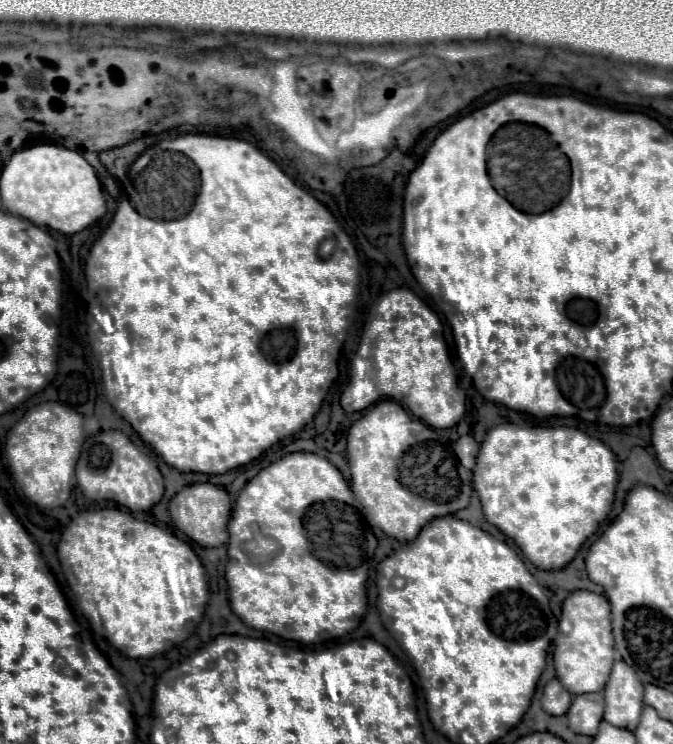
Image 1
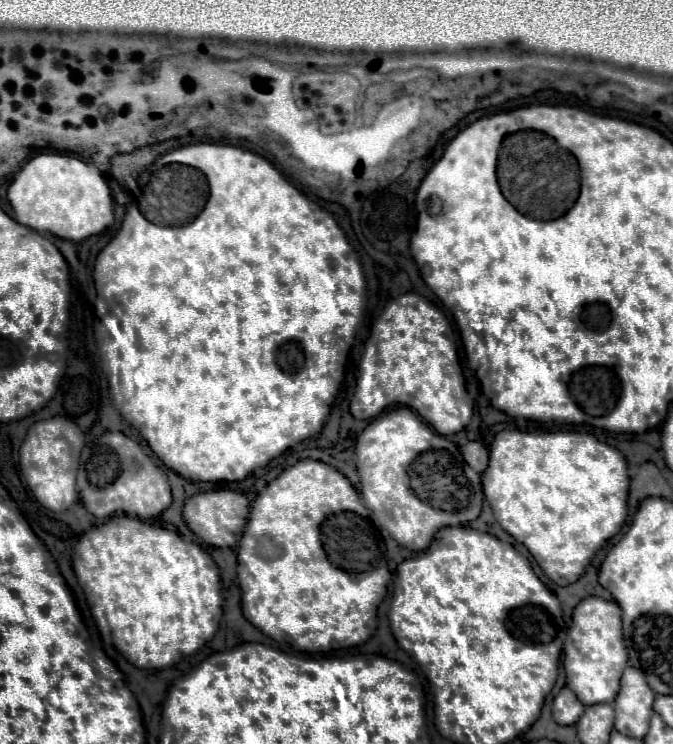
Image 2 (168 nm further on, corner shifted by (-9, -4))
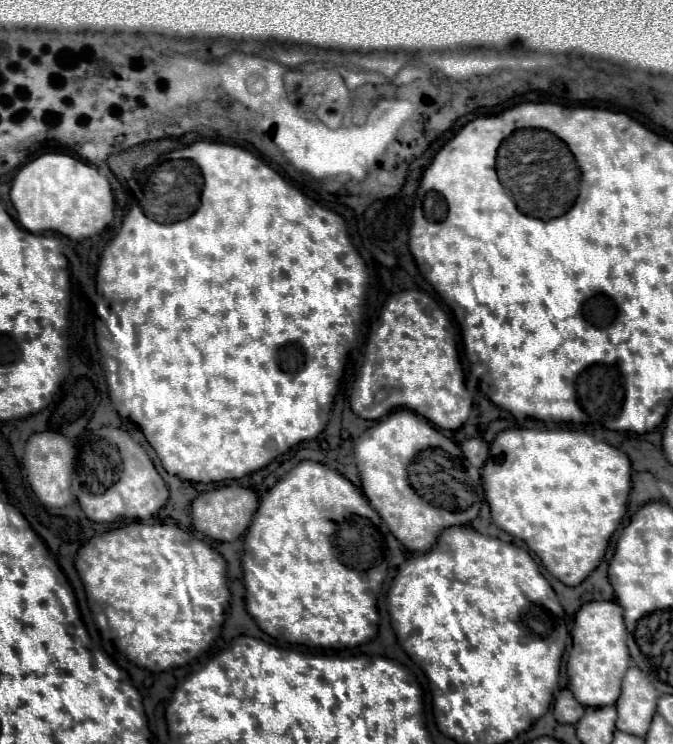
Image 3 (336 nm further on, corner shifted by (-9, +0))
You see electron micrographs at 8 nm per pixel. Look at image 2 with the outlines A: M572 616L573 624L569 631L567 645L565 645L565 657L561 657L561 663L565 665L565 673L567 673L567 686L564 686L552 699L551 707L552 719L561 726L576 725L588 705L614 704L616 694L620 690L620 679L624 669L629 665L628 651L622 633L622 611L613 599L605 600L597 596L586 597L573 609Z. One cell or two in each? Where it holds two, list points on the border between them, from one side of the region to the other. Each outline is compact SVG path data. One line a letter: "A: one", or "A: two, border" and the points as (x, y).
A: two, border (565, 686), (576, 696), (586, 705)

